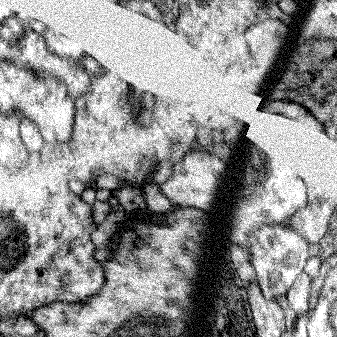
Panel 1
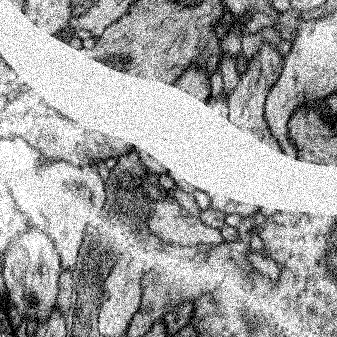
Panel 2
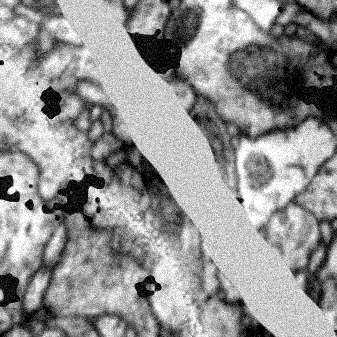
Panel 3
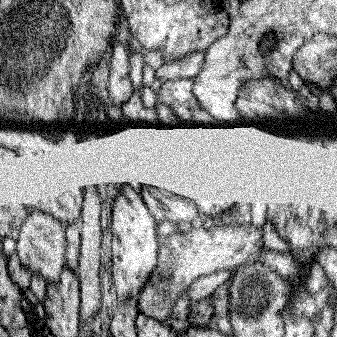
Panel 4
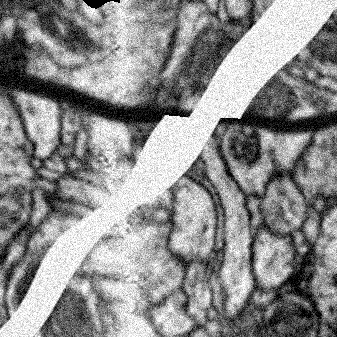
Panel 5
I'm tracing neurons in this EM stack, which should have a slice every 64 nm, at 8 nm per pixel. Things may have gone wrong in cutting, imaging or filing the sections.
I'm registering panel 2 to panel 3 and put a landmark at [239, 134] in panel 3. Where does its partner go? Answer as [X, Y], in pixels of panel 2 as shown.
[99, 165]

